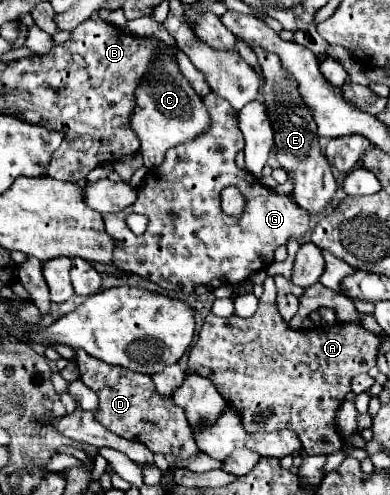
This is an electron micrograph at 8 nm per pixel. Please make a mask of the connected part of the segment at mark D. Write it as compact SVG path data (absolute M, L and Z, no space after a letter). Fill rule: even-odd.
M75 350L75 354L81 380L89 388L93 388L99 396L99 412L95 418L107 430L127 440L139 440L151 452L163 452L183 462L201 454L201 450L193 440L185 414L177 404L173 404L173 400L161 400L161 396L157 396L151 376L125 372L125 368L113 368L109 364L101 364L101 360L93 360L93 356L85 356L85 352Z

